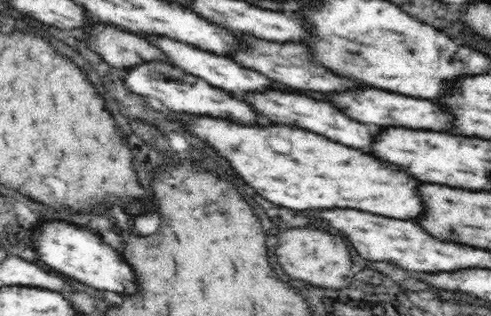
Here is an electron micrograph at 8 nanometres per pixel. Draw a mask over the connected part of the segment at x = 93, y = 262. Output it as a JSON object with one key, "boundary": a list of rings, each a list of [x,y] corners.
{"boundary":[[[43,221],[33,235],[33,249],[45,265],[85,285],[103,291],[115,291],[115,293],[135,291],[135,275],[131,267],[121,259],[121,255],[113,247],[103,243],[91,231],[85,231],[81,227],[63,221],[51,221],[51,223]]]}

